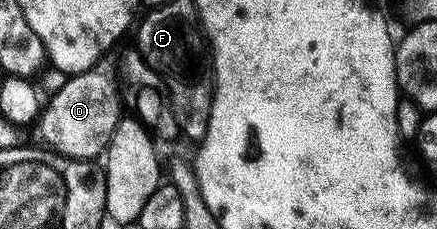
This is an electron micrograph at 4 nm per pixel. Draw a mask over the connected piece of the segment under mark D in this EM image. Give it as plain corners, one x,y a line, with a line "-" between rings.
91,70
89,72
73,73
49,97
50,101
45,101
44,107
40,112
40,119
37,121
36,129
42,135
42,140
47,149
59,156
66,156
69,160
89,160
93,161
94,156
101,157
106,152
110,136
117,128
118,121
124,116
124,105
120,95
120,85
113,75
106,72

